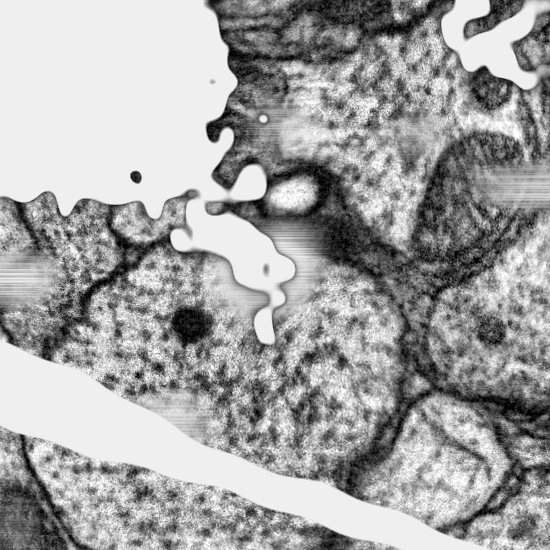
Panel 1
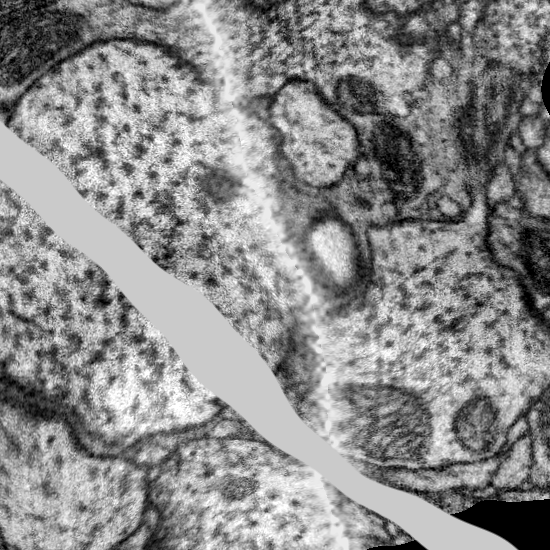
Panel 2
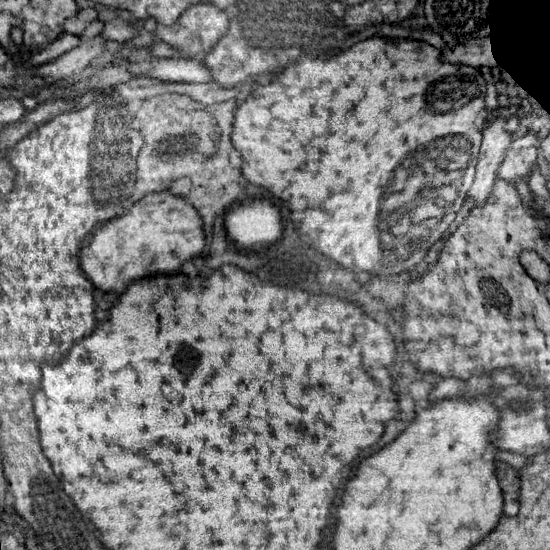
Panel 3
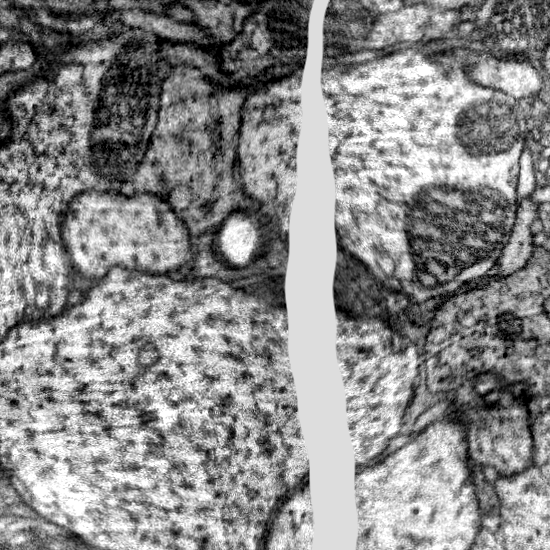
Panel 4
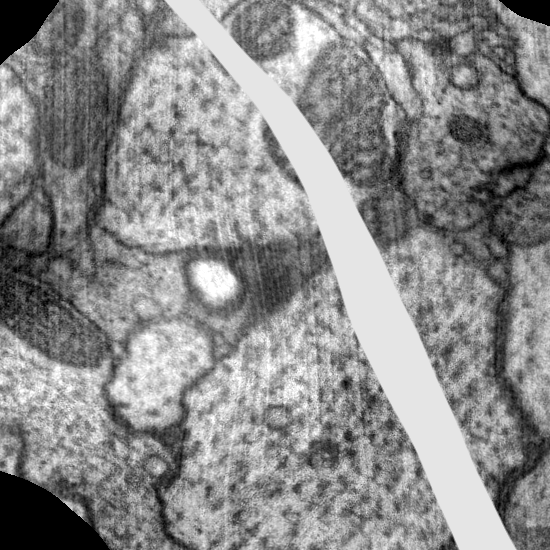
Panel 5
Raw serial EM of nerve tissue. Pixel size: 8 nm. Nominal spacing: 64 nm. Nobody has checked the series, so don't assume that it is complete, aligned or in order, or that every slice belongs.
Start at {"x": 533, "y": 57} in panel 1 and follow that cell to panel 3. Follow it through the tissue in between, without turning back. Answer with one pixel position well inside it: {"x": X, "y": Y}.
{"x": 480, "y": 53}

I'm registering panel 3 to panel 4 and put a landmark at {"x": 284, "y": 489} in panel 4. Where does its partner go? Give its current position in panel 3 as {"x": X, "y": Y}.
{"x": 337, "y": 477}

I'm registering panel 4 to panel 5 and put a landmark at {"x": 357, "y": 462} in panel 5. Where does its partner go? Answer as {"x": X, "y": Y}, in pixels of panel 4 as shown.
{"x": 155, "y": 448}

